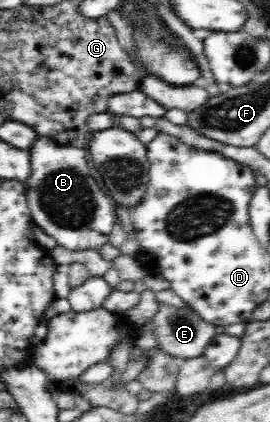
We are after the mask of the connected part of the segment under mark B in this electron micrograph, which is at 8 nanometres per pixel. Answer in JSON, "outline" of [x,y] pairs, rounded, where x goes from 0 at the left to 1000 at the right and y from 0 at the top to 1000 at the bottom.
{"outline":[[[141,322],[104,353],[115,389],[115,415],[96,436],[96,464],[119,519],[174,557],[207,569],[219,585],[248,595],[359,597],[367,585],[404,576],[419,528],[433,524],[426,491],[381,462],[359,429],[337,419],[326,355],[215,341],[196,327]]]}

